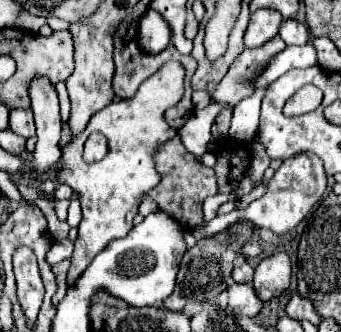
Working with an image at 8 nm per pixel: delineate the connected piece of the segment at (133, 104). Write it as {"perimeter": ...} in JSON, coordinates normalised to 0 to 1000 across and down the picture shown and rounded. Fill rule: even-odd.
{"perimeter":[[[484,190],[466,214],[455,214],[455,226],[413,250],[408,274],[384,298],[331,304],[326,316],[284,334],[267,352],[255,395],[243,395],[232,419],[185,437],[185,509],[173,515],[173,551],[196,551],[232,587],[243,623],[243,666],[232,678],[232,714],[220,726],[220,756],[196,822],[202,870],[220,864],[232,828],[261,804],[279,768],[290,768],[331,720],[367,714],[384,696],[408,623],[408,593],[466,551],[466,521],[449,497],[449,461],[466,431],[484,431],[519,407],[519,395],[490,377],[478,340],[531,304],[537,238],[543,202],[531,190]],[[273,395],[290,395],[314,413],[320,461],[284,491],[249,491],[243,431]]]}

